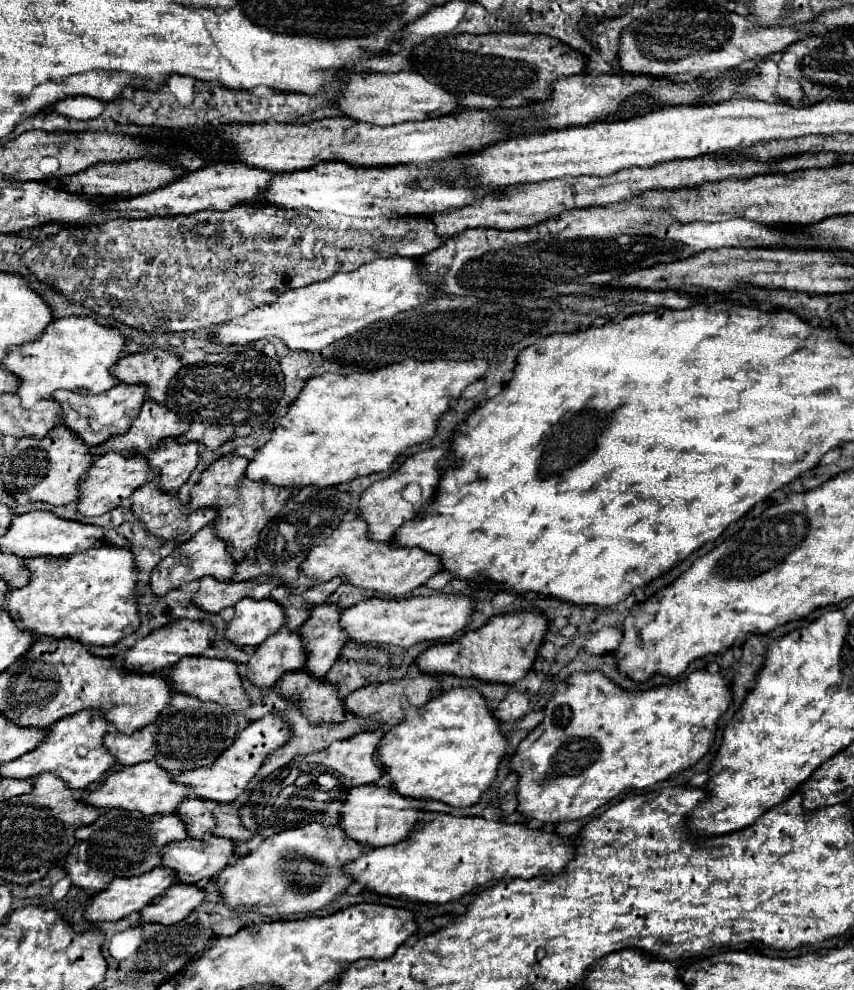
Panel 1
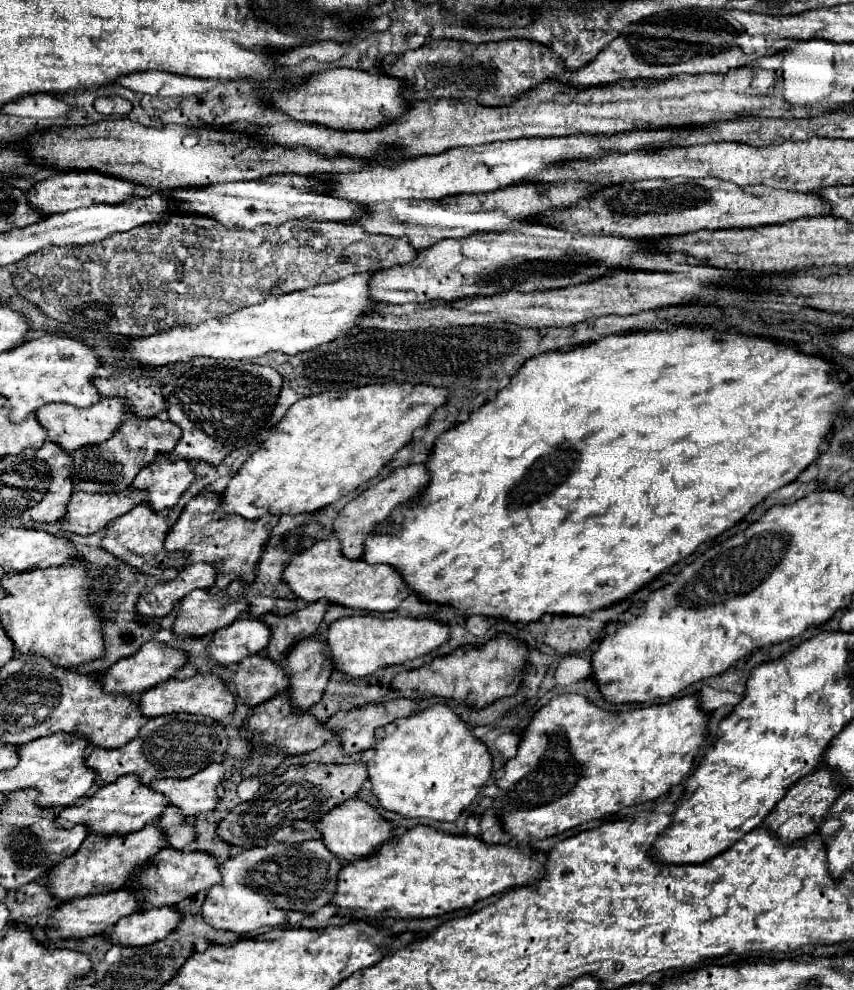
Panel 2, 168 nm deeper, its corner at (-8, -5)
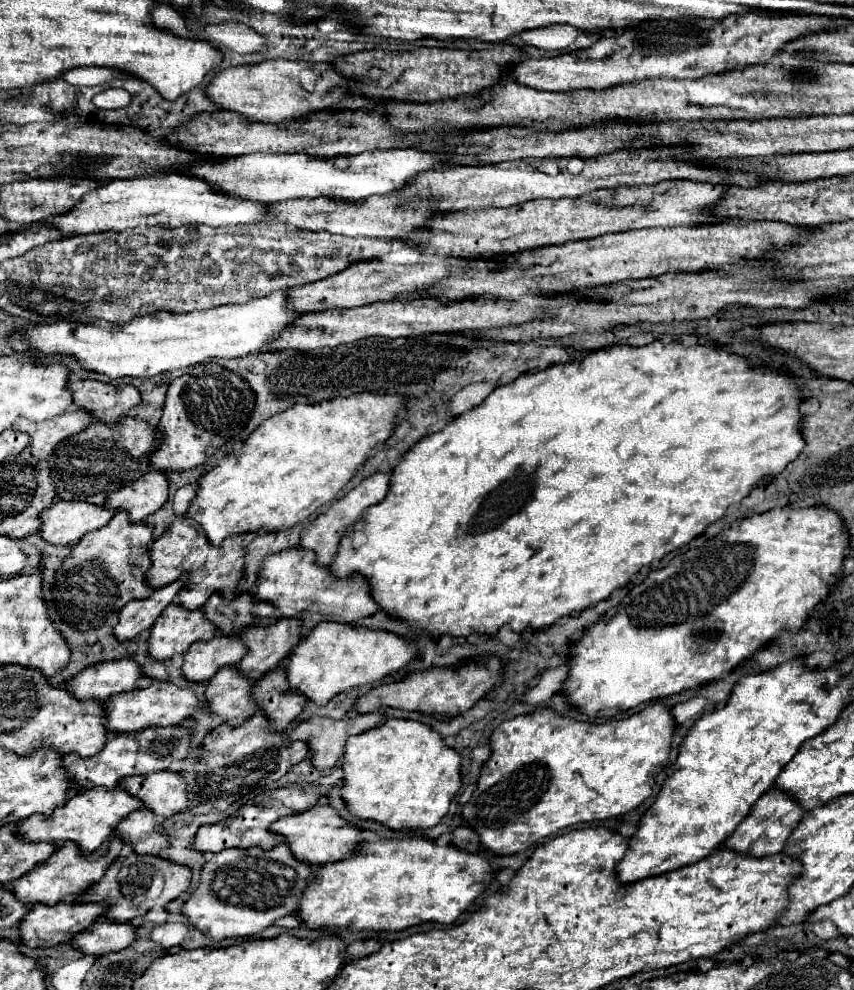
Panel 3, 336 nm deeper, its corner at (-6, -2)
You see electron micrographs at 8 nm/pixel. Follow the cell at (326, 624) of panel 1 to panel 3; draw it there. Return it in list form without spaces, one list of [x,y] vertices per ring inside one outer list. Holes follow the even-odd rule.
[[[277,667],[263,675],[255,683],[253,697],[261,711],[265,711],[265,715],[271,719],[271,727],[275,731],[285,731],[307,703],[303,693],[297,693],[289,687],[285,667]]]

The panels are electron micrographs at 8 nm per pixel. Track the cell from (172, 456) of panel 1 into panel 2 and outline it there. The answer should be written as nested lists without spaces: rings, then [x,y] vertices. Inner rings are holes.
[[[159,456],[153,464],[143,468],[133,480],[133,488],[145,490],[149,496],[149,506],[155,512],[173,508],[181,494],[191,486],[195,474],[187,460],[169,460]]]

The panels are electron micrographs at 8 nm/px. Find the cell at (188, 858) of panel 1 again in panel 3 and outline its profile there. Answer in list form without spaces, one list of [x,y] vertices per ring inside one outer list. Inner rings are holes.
[[[121,855],[115,859],[115,863],[107,869],[105,877],[93,885],[79,901],[91,903],[91,901],[109,901],[107,919],[111,921],[131,921],[135,917],[143,917],[151,907],[161,905],[165,907],[169,901],[177,899],[191,887],[191,867],[157,857],[157,855]]]

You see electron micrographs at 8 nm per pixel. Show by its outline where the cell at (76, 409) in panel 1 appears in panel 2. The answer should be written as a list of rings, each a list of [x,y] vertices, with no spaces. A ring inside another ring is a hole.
[[[101,398],[97,404],[89,408],[73,408],[69,404],[47,404],[45,408],[39,408],[35,414],[39,424],[43,424],[43,428],[49,434],[47,438],[51,442],[57,442],[57,446],[63,452],[73,452],[81,446],[109,440],[125,416],[125,402],[121,398]]]

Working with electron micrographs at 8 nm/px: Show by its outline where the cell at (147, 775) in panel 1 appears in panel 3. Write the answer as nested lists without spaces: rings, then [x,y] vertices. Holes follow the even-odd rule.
[[[91,787],[75,797],[71,797],[61,809],[55,809],[55,813],[47,815],[35,815],[19,825],[19,835],[25,837],[25,841],[49,841],[49,843],[63,843],[63,841],[75,841],[83,853],[91,853],[99,849],[117,829],[117,825],[133,811],[141,809],[143,803],[137,797],[131,797],[131,793],[125,793],[123,787],[115,787],[111,791],[103,787]]]

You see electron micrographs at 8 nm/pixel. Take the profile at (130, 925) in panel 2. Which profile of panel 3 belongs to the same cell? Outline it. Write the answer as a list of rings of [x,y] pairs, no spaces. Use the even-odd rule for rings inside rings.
[[[99,917],[91,929],[85,929],[77,937],[73,937],[73,943],[83,951],[91,955],[107,955],[111,951],[121,951],[129,947],[137,939],[137,927],[131,923],[117,923]]]

